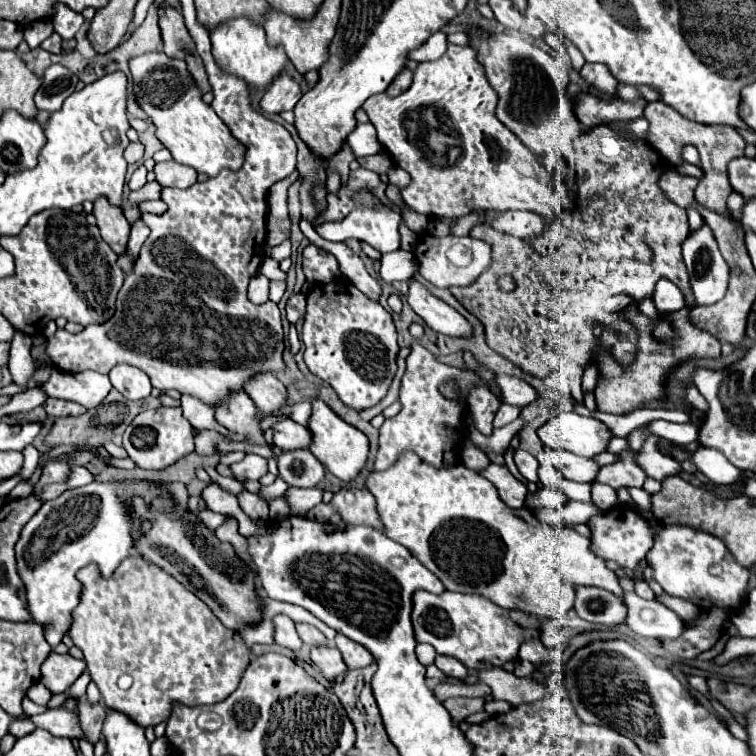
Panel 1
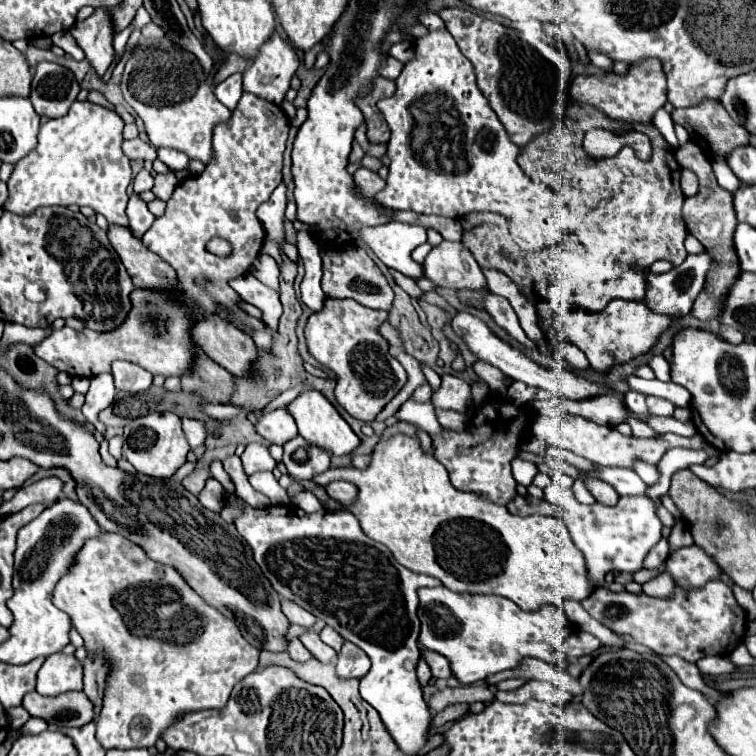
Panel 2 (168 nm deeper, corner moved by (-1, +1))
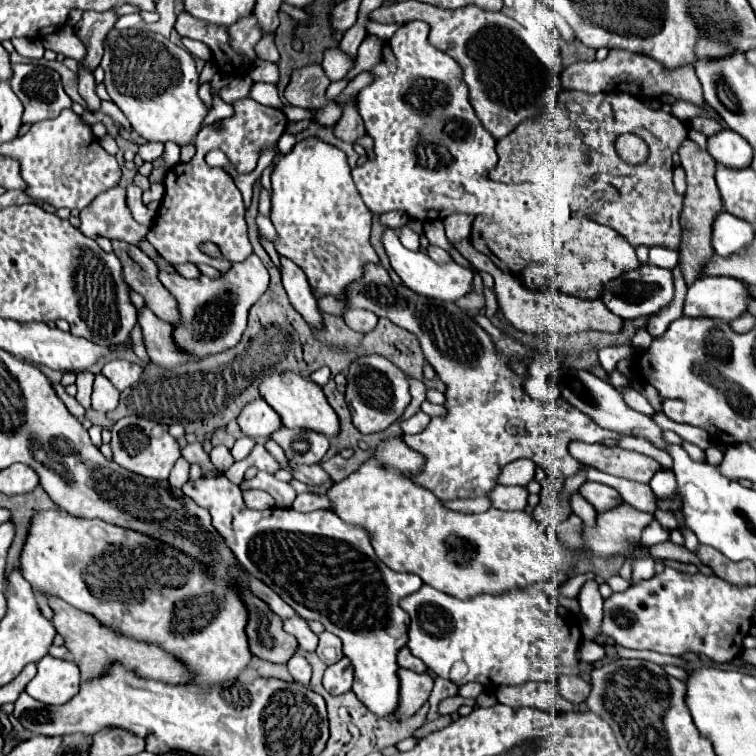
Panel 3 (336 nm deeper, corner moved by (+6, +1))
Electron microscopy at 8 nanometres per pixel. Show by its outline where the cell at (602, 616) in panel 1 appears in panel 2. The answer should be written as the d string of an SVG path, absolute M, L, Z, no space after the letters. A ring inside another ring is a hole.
M721 578L709 580L701 588L675 586L671 598L651 598L647 594L611 592L597 588L585 598L583 608L601 624L619 636L631 636L637 644L651 648L657 654L681 656L687 662L697 662L705 656L729 656L743 640L747 630L747 612L737 604L731 586Z

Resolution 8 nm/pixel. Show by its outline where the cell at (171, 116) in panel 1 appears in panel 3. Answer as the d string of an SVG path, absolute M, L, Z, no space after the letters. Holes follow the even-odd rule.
M138 28L112 30L104 44L104 84L114 104L126 114L132 130L146 142L192 144L208 114L198 96L198 72L188 50L168 38Z

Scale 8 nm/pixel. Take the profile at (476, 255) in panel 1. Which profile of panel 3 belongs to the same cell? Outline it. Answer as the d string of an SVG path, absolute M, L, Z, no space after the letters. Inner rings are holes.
M428 246L428 256L434 260L434 262L438 262L438 264L448 264L448 262L454 262L452 260L452 256L450 256L450 252L448 250L444 250L444 248L438 248L438 246Z

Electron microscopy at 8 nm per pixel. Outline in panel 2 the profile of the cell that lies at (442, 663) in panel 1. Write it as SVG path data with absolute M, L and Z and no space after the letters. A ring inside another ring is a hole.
M419 646L419 650L421 650L419 652L421 658L429 664L429 668L431 668L431 672L433 672L435 678L449 678L451 676L451 668L449 668L449 662L447 662L445 656L435 654L433 650L425 650L423 646Z

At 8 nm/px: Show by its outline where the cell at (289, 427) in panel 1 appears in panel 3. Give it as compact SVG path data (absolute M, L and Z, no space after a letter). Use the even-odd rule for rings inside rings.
M254 400L250 402L238 416L238 424L242 432L250 438L270 438L276 430L280 430L282 422L274 408L268 408L268 402Z

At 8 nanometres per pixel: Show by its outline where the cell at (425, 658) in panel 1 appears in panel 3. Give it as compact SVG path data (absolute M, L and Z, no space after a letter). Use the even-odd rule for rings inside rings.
M400 668L400 710L396 718L412 716L430 696L434 686L434 678L430 674L418 674L406 668Z

